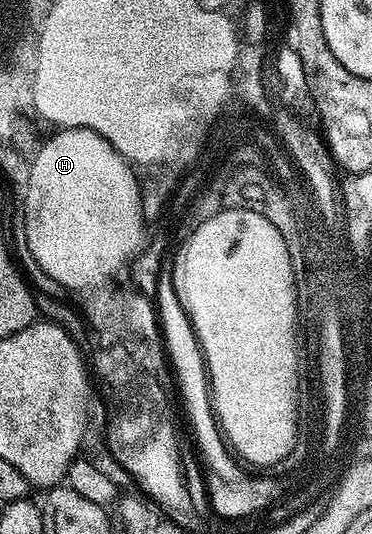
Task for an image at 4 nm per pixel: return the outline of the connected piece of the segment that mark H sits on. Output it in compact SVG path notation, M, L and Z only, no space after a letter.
M59 128L58 132L49 137L40 147L40 151L32 163L30 178L24 184L24 191L26 191L24 226L27 233L25 243L30 248L33 264L38 264L55 281L55 286L58 287L63 284L79 286L87 285L87 282L99 282L101 277L106 277L107 273L111 273L116 267L120 267L124 260L131 260L135 253L140 250L139 232L144 228L144 216L138 210L138 193L134 193L134 180L131 179L130 173L126 173L126 165L122 165L122 161L118 161L118 157L114 157L114 153L110 153L110 149L106 149L106 143L102 145L102 142L98 141L98 133L91 129Z

